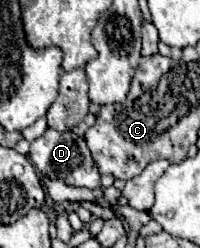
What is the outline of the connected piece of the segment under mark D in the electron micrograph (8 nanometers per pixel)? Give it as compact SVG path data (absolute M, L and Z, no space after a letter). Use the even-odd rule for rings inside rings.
M46 129L46 133L42 137L32 141L28 157L34 163L34 167L50 179L60 179L72 187L88 187L88 189L100 187L100 173L92 161L92 155L90 155L90 149L86 147L86 141L84 141L84 137L80 137L72 131L60 133L54 129Z

